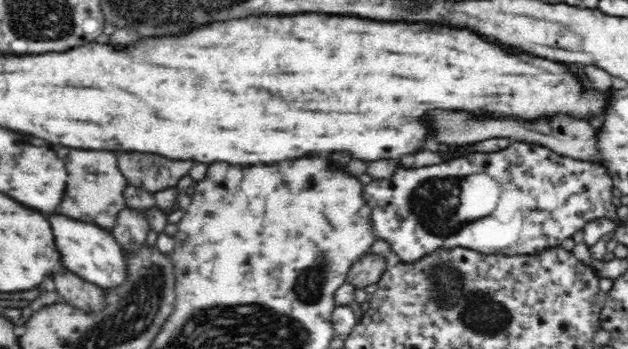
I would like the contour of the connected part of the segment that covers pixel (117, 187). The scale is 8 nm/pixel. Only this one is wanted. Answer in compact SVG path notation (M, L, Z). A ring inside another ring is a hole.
M55 147L55 153L65 161L69 171L67 191L63 203L59 203L59 213L110 229L117 221L119 211L126 209L123 190L128 182L117 169L117 155L109 151L77 151L67 147Z

